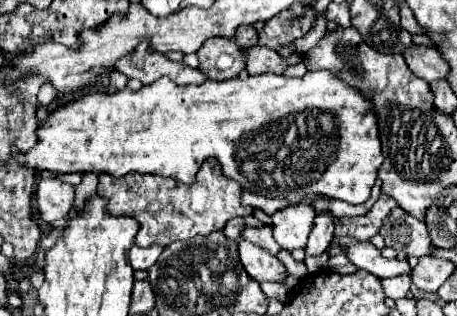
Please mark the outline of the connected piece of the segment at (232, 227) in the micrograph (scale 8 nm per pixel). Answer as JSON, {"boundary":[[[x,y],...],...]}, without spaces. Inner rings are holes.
{"boundary":[[[248,216],[248,218],[234,218],[234,220],[230,220],[228,224],[226,224],[226,228],[222,230],[224,234],[226,234],[226,238],[230,238],[230,240],[240,240],[240,232],[244,230],[244,228],[248,228],[248,226],[262,226],[262,222],[258,220],[258,218],[254,218],[254,216]]]}

